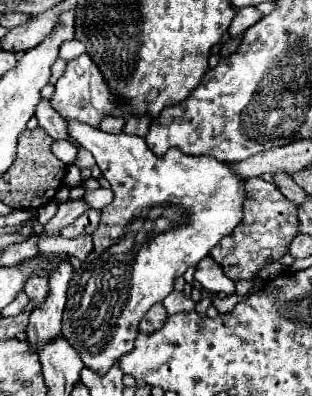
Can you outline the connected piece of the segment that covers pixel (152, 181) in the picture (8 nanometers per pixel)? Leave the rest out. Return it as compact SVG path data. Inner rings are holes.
M69 120L69 136L79 144L83 146L85 150L89 150L93 156L95 156L95 162L97 166L101 168L105 180L111 184L111 190L115 194L113 202L103 208L103 216L101 216L101 224L99 228L93 232L93 250L91 254L83 260L81 268L73 272L73 278L69 282L69 290L67 290L67 304L65 304L65 312L63 312L63 336L69 340L69 344L79 352L81 360L85 366L89 368L95 368L95 372L107 372L107 368L111 368L111 364L115 364L123 354L127 354L131 348L133 348L133 340L137 336L137 326L139 326L139 320L143 318L143 314L155 304L155 302L161 302L165 296L169 296L173 292L173 282L177 276L183 276L185 270L189 266L195 266L201 258L209 256L211 248L223 238L227 236L237 224L239 224L239 218L241 218L241 206L243 206L243 200L245 200L245 188L243 188L243 180L233 174L233 170L225 164L225 162L219 162L215 158L203 158L203 156L189 156L189 154L183 154L179 152L179 148L169 148L165 156L157 156L155 152L151 152L151 148L145 144L143 138L139 136L129 136L129 134L107 134L107 132L101 132L99 128L91 128L89 124L79 124L79 122L73 122Z

